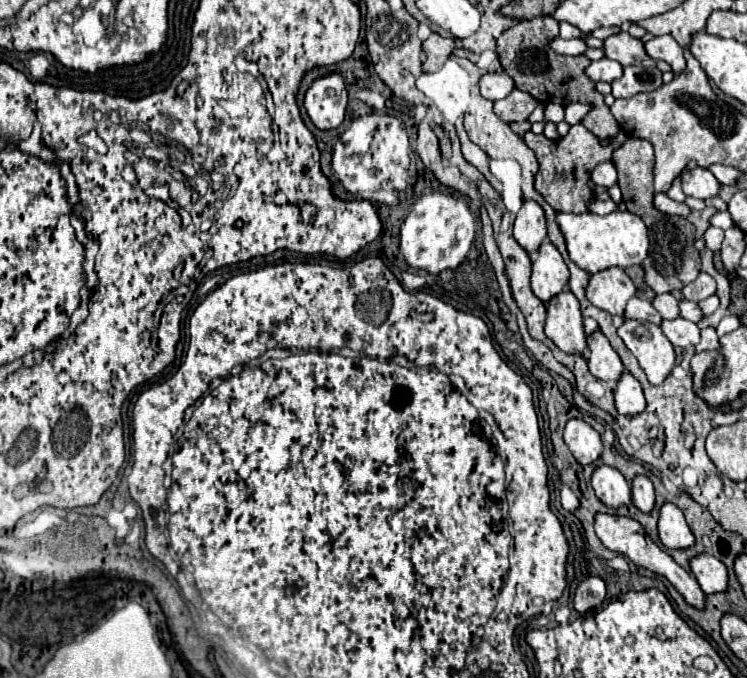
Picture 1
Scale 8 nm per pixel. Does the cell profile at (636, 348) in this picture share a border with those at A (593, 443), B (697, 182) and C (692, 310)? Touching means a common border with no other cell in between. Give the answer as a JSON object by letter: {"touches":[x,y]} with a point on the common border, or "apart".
{"A":"apart","B":"apart","C":"apart"}

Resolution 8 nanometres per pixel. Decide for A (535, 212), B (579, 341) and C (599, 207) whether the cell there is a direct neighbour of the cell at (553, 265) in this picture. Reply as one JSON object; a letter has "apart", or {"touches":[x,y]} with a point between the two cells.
{"A":{"touches":[538,247]},"B":{"touches":[554,295]},"C":"apart"}

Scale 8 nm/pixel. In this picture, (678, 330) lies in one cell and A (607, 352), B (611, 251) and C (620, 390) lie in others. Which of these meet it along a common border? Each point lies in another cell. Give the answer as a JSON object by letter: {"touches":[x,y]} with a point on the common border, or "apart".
{"A":"apart","B":"apart","C":"apart"}

